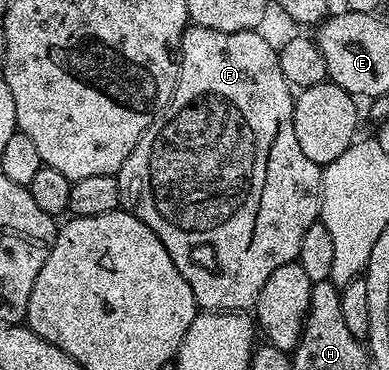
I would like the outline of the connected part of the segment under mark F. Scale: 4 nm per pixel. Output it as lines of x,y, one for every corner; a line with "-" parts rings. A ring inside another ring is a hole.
193,24
187,25
182,37
180,61
178,62
178,83
165,115
166,122
155,120
140,136
136,148
124,160
124,164
116,175
120,192
121,209
128,211
136,220
148,224
152,232
168,248
168,256
172,256
172,264
180,268
180,276
188,280
192,288
192,296
199,307
206,312
246,312
253,307
260,296
260,288
264,288
264,280
276,272
284,264
295,261
300,252
300,244
304,241
304,232
319,221
322,208
322,171
300,149
300,140
296,140
294,127
295,91
290,82
284,80
284,72
280,72
280,60
275,43
270,43
257,29
238,32
213,31

